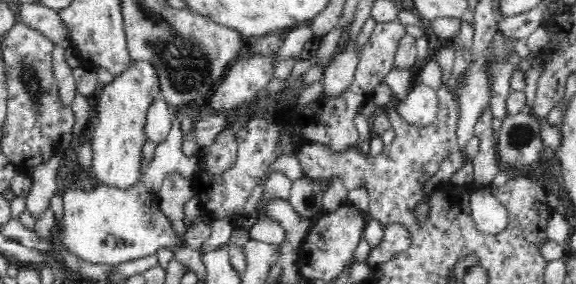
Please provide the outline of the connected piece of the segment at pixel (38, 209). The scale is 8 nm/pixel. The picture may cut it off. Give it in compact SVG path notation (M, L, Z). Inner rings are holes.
M58 150L47 162L36 164L31 170L25 172L31 179L31 188L24 196L27 210L35 218L43 212L50 210L50 200L57 193L55 181L57 169L63 160L63 150Z

